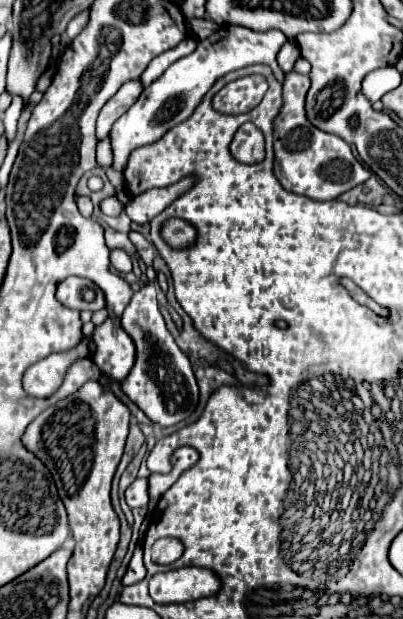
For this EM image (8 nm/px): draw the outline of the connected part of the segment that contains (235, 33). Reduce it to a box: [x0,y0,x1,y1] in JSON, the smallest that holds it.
[111,26,287,170]

